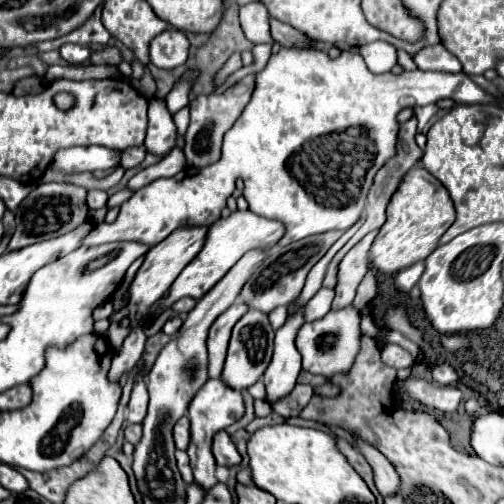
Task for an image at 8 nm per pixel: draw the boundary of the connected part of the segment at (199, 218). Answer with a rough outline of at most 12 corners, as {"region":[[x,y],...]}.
{"region":[[281,48],[221,160],[137,190],[85,246],[211,226],[244,182],[281,246],[361,218],[403,108],[463,72]]}

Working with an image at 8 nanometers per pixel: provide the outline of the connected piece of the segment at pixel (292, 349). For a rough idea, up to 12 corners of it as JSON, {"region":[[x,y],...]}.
{"region":[[295,308],[277,330],[275,352],[265,370],[267,402],[297,384],[301,354],[295,346],[305,324]]}

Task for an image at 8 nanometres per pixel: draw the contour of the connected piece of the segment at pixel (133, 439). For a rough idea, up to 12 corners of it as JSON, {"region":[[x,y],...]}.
{"region":[[142,424],[124,429],[127,442],[137,444],[142,436]]}

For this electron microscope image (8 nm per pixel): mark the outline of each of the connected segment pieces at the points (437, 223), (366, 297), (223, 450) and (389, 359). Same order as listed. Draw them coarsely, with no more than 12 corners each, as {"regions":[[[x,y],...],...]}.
{"regions":[[[413,166],[387,208],[371,264],[425,260],[455,222],[447,188]],[[369,270],[357,288],[353,306],[363,310],[379,294],[375,272]],[[217,432],[213,456],[221,466],[235,466],[241,454],[227,432]],[[385,344],[381,358],[397,370],[415,364],[415,358],[397,344]]]}

